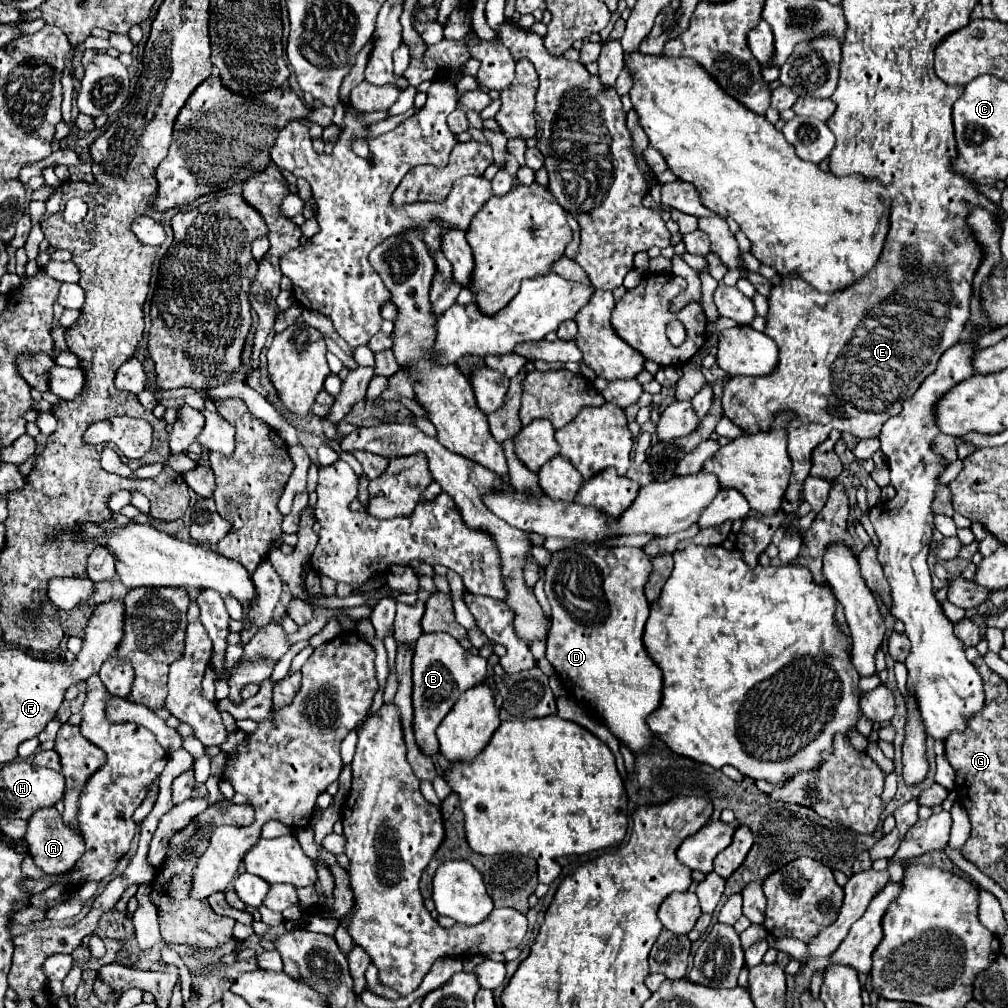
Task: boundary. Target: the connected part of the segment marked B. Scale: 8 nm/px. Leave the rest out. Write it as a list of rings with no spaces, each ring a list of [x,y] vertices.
[[[447,633],[421,635],[415,643],[413,653],[413,733],[415,743],[425,755],[435,755],[439,751],[439,741],[435,737],[437,725],[451,711],[451,705],[459,699],[463,689],[477,685],[487,675],[487,661],[481,655],[471,655],[465,651],[457,639]]]

